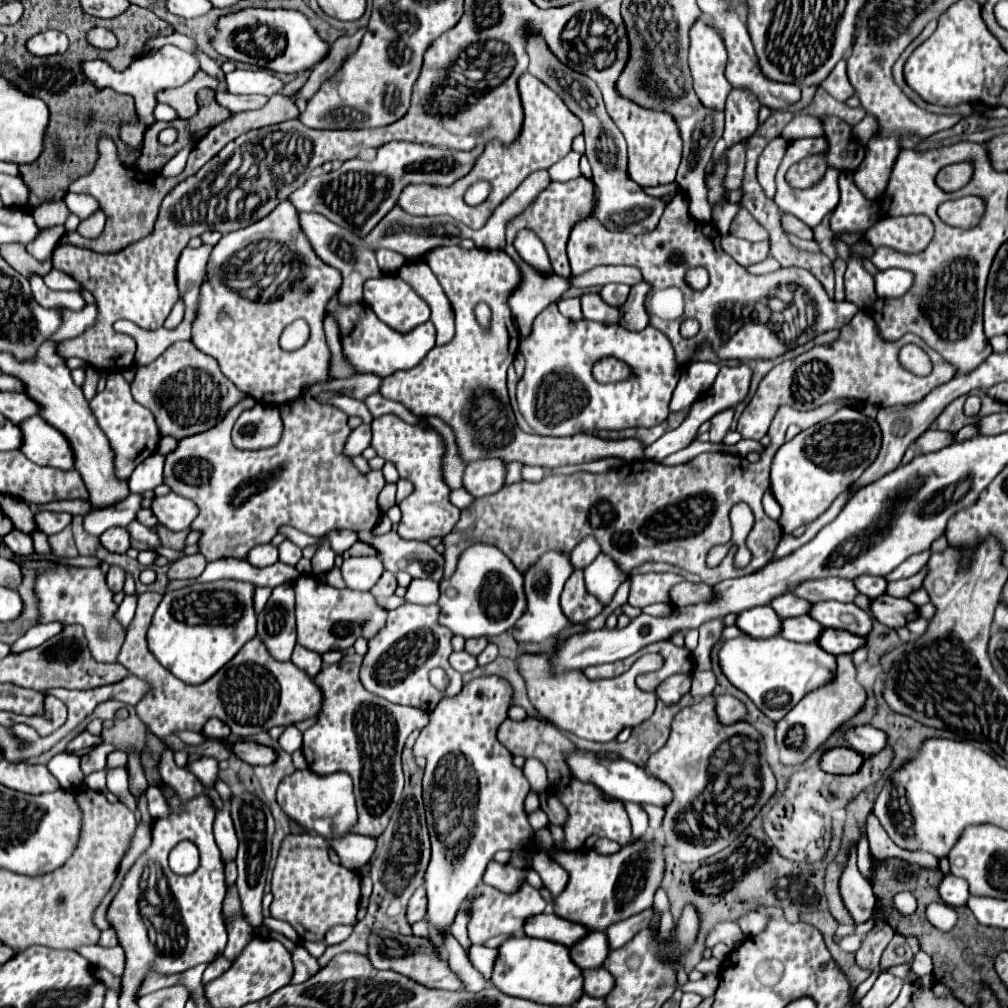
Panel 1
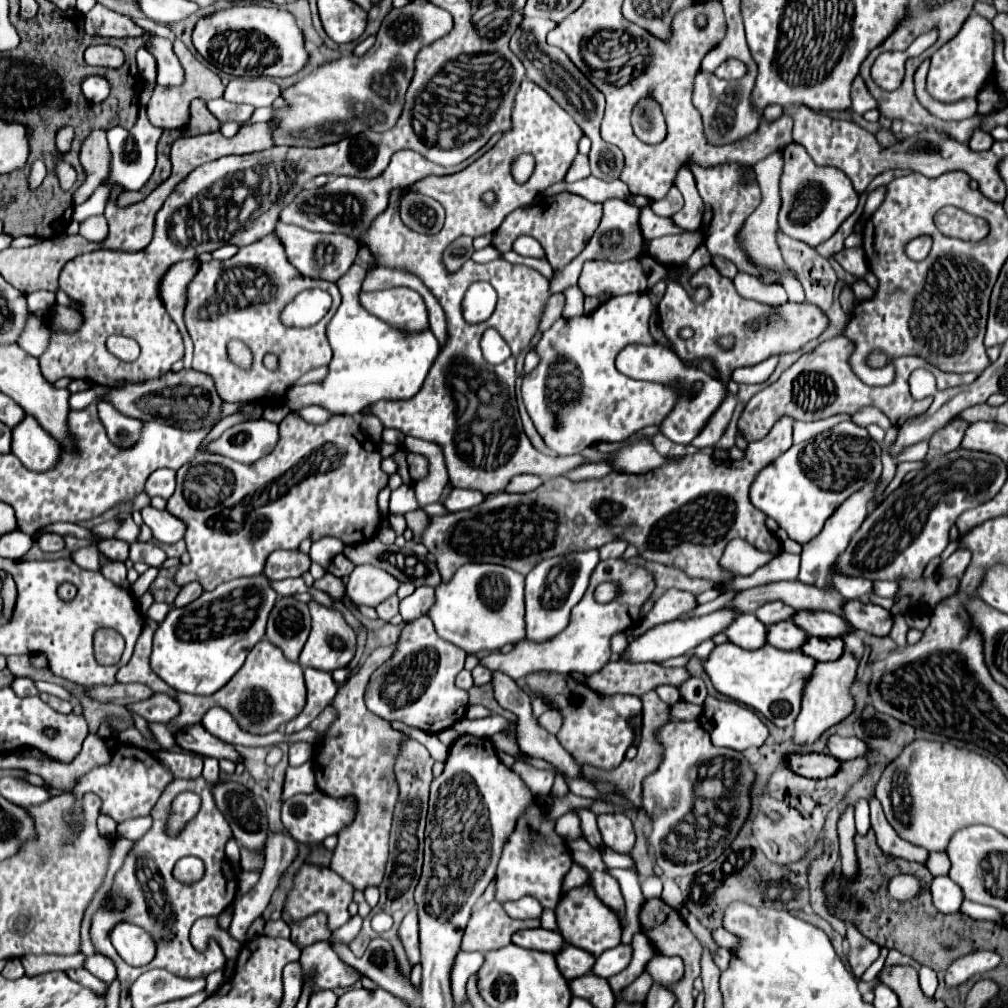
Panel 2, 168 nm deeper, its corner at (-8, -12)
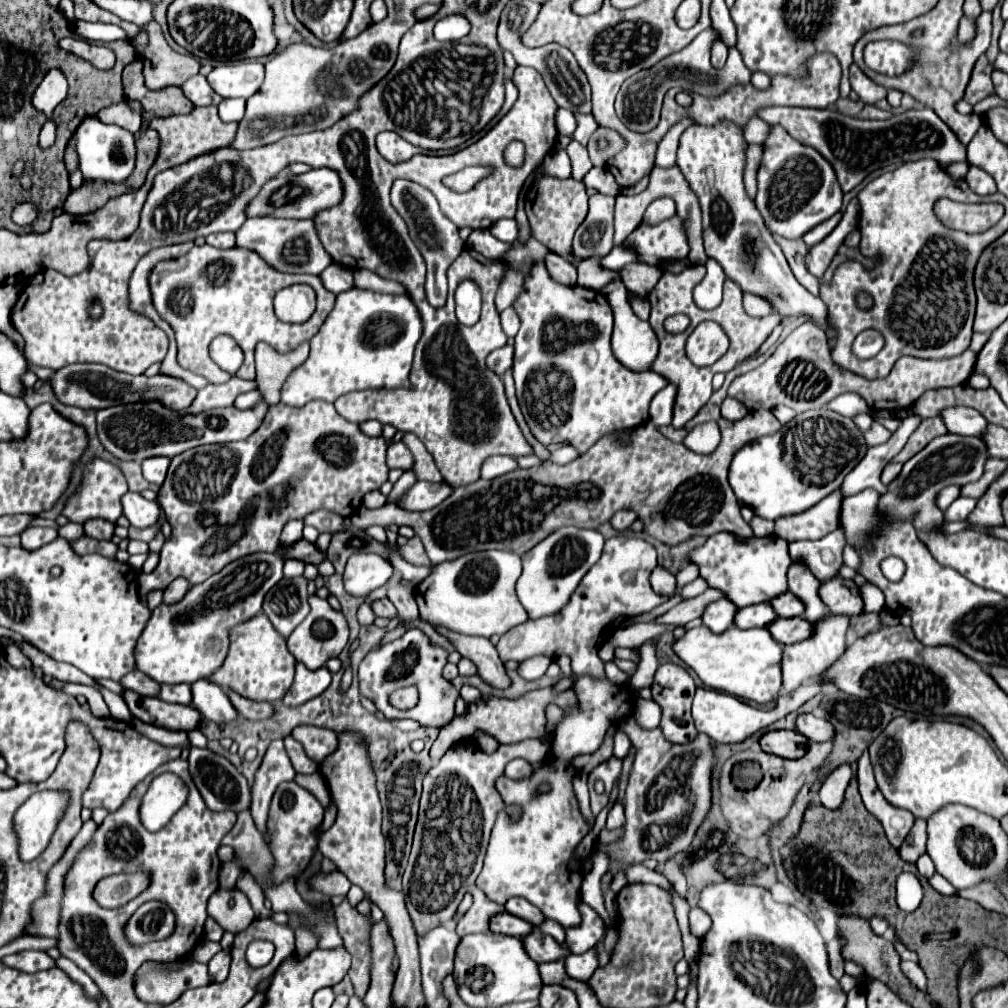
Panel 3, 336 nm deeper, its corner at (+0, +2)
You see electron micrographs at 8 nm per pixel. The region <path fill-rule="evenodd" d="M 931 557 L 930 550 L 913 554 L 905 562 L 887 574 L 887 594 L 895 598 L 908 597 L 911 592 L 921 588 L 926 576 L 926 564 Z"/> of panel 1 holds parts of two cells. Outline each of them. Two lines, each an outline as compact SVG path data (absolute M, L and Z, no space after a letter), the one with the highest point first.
M924 550L923 552L913 554L913 556L910 556L910 558L907 558L905 562L900 564L899 567L895 568L893 572L887 574L886 580L891 582L903 578L909 578L917 574L917 572L926 567L930 557L930 550Z
M924 568L909 578L888 582L886 593L890 596L895 596L895 598L908 597L911 592L921 588L925 576L926 569Z

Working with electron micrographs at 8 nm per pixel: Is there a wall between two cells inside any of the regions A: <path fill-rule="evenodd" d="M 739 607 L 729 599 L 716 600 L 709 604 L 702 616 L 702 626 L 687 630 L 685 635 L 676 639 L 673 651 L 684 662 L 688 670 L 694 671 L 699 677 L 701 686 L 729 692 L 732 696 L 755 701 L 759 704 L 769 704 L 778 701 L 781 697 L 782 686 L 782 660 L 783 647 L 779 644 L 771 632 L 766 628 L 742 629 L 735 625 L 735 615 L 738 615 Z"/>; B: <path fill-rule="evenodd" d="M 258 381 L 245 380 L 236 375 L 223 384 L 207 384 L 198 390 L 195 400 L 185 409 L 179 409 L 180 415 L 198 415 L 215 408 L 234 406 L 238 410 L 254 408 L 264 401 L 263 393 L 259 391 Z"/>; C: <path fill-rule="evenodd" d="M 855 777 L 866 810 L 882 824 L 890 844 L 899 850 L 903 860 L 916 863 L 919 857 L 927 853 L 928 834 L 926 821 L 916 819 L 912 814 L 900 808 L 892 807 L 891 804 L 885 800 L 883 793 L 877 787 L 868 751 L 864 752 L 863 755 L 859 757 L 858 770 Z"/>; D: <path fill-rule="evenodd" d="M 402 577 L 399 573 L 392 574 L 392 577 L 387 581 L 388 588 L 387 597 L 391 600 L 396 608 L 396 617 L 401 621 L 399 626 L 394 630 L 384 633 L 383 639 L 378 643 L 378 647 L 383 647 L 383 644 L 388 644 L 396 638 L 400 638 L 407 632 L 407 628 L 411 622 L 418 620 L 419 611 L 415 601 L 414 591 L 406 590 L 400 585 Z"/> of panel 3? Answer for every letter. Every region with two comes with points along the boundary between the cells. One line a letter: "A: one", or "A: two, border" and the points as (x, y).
A: two, border (703, 625), (706, 625), (715, 633), (722, 633), (734, 626)
B: two, border (257, 389), (241, 393), (233, 401), (234, 404)
C: two, border (916, 819), (907, 834), (898, 848)
D: one

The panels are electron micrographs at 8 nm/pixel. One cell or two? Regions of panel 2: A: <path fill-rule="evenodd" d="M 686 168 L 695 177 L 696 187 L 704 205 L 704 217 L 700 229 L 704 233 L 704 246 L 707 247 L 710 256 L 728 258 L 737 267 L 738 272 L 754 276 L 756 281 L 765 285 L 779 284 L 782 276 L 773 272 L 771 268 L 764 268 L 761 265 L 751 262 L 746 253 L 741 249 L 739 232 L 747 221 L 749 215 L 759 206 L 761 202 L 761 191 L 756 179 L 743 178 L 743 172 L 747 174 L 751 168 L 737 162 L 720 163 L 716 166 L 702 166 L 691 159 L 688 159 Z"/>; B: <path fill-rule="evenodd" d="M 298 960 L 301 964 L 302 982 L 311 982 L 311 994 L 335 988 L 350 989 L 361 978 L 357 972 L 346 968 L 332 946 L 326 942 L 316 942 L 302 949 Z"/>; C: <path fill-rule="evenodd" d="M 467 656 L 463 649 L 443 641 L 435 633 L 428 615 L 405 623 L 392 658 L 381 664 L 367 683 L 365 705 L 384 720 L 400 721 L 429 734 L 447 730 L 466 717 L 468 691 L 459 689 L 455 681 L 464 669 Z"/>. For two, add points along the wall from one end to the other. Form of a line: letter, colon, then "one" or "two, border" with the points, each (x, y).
A: one
B: one
C: one

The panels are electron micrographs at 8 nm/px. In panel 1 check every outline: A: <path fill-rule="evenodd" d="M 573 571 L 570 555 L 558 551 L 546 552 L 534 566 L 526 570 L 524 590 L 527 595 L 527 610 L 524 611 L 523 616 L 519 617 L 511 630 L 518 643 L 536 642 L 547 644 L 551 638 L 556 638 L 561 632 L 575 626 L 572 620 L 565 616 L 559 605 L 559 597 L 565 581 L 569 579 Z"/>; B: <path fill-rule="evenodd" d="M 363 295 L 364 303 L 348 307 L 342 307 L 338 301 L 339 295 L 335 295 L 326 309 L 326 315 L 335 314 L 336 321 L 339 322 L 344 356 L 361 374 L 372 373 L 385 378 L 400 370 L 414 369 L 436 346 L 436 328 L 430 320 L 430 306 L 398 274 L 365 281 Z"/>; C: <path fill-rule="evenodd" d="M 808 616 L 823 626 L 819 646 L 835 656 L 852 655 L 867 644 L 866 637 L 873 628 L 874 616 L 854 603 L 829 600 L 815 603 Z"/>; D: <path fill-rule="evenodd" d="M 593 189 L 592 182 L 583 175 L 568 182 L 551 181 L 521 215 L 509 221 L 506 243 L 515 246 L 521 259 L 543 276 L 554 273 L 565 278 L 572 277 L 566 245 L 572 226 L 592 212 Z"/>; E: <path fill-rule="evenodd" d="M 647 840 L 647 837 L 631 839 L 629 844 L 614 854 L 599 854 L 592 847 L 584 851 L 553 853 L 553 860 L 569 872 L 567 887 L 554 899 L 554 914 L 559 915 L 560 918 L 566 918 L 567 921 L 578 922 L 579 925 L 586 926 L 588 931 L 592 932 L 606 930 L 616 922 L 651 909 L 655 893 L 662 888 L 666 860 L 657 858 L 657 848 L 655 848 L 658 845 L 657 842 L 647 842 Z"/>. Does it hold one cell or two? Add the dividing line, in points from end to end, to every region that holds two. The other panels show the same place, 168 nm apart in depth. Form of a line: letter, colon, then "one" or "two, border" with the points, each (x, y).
A: one
B: two, border (364, 303), (378, 317), (398, 331), (406, 332), (419, 323), (429, 320)
C: two, border (823, 629), (825, 627), (842, 629), (857, 636), (865, 637)
D: two, border (513, 244), (512, 241), (522, 229), (530, 230), (544, 245), (544, 250), (554, 272)
E: one

